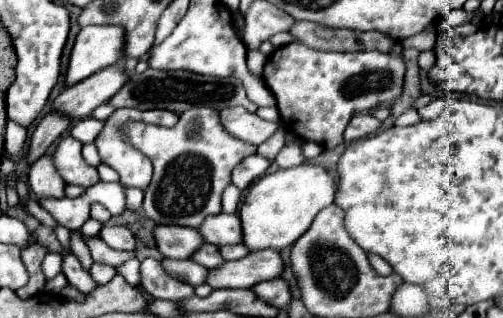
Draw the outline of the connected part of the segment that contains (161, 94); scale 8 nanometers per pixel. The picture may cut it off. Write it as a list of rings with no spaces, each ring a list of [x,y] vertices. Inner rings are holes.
[[[145,70],[143,74],[133,74],[125,86],[109,100],[113,108],[137,108],[137,110],[153,110],[163,108],[171,110],[175,114],[185,112],[193,106],[211,106],[217,110],[229,108],[229,106],[245,106],[249,112],[257,110],[257,104],[253,104],[243,88],[243,82],[237,78],[211,78],[191,72],[159,72],[159,70]]]

